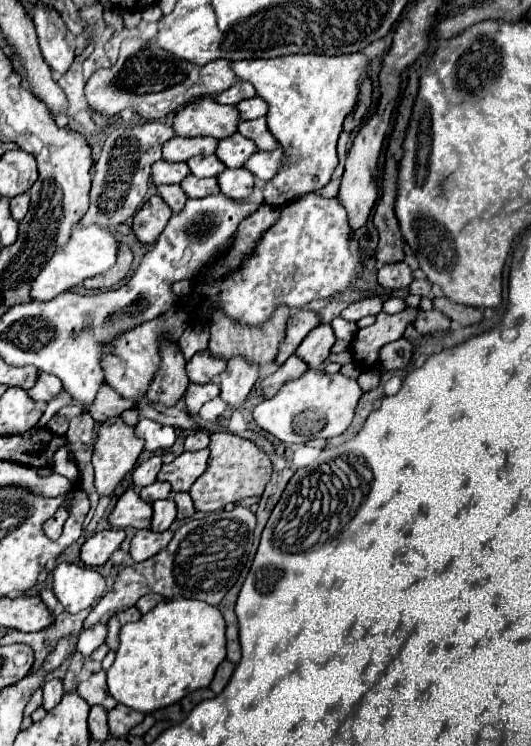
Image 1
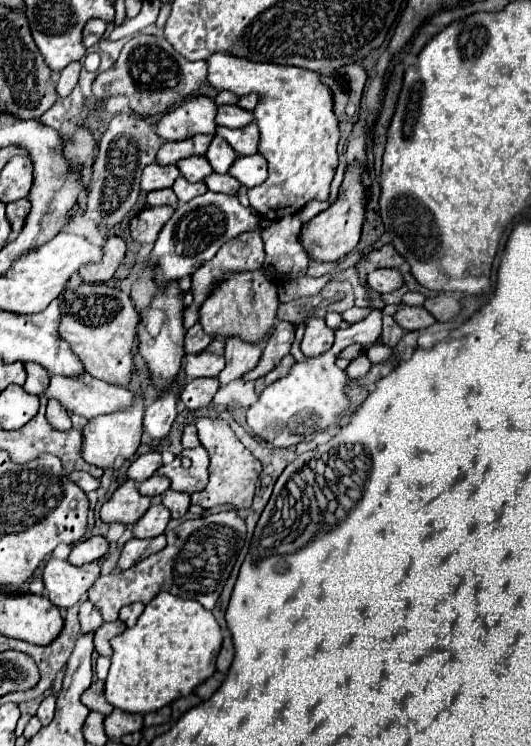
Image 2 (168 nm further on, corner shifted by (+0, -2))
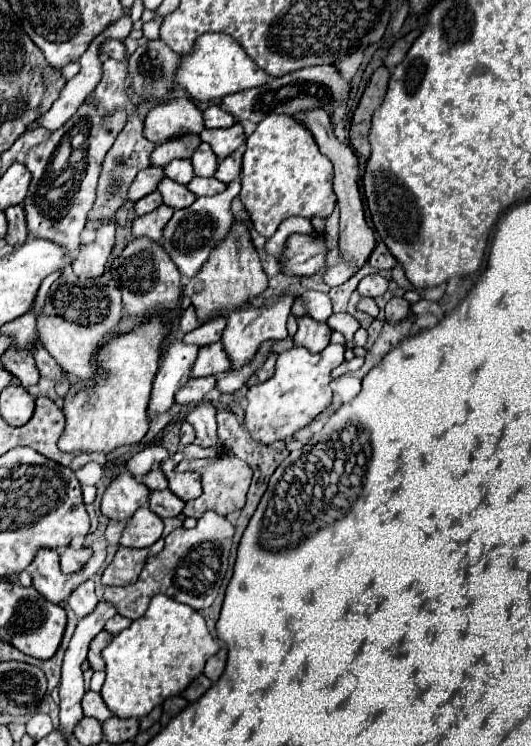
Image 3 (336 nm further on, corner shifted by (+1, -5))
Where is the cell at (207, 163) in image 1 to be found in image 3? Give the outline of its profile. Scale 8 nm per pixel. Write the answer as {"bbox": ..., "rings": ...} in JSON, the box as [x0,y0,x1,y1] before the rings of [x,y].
{"bbox":[163,160,195,184],"rings":[[[173,160],[163,170],[165,170],[167,178],[171,178],[179,184],[189,184],[189,180],[193,180],[193,176],[195,176],[191,160]]]}

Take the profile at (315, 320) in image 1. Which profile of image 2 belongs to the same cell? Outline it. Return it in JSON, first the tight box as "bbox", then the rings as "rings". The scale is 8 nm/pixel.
{"bbox":[242,321,294,381],"rings":[[[280,321],[280,323],[276,325],[276,331],[272,331],[272,335],[270,335],[270,339],[268,339],[268,343],[266,343],[266,347],[264,347],[264,353],[262,353],[258,365],[256,365],[252,371],[248,371],[242,379],[246,379],[246,381],[256,381],[258,377],[262,377],[262,375],[266,375],[270,369],[274,369],[274,365],[276,365],[284,355],[290,353],[292,341],[294,341],[294,325],[292,325],[292,323],[286,323],[286,321]]]}

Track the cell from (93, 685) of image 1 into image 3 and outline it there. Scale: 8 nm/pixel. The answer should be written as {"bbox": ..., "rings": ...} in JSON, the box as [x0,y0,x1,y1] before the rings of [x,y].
{"bbox":[83,690,113,722],"rings":[[[91,690],[83,696],[83,712],[85,712],[85,716],[97,718],[99,722],[105,722],[107,718],[113,716],[111,710],[105,706],[101,694],[99,692],[91,692]]]}

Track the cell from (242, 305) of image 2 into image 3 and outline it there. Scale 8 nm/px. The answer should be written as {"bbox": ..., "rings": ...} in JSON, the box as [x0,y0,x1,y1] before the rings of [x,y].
{"bbox":[183,220,267,322],"rings":[[[235,220],[233,230],[227,234],[227,238],[213,250],[209,260],[203,264],[203,268],[187,282],[183,288],[183,296],[191,298],[191,304],[197,310],[199,322],[209,322],[219,316],[227,316],[229,312],[237,308],[249,306],[251,298],[257,298],[267,288],[267,274],[261,268],[259,256],[255,246],[249,238],[249,228]]]}

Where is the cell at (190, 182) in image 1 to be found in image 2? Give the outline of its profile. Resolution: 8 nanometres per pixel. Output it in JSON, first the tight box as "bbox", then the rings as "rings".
{"bbox":[172,177,208,203],"rings":[[[178,177],[174,181],[174,185],[172,185],[172,191],[176,193],[176,197],[178,197],[180,203],[186,203],[186,201],[190,201],[190,199],[206,193],[208,189],[206,189],[206,185],[202,181],[200,183],[188,183],[184,177]]]}

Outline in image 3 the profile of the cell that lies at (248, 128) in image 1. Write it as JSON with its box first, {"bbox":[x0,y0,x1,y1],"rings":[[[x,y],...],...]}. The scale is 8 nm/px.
{"bbox":[201,122,245,158],"rings":[[[237,122],[229,128],[221,128],[221,130],[203,130],[201,134],[201,140],[211,144],[213,152],[217,154],[217,158],[225,158],[225,156],[231,156],[241,144],[245,144],[245,132],[243,132],[243,126]]]}

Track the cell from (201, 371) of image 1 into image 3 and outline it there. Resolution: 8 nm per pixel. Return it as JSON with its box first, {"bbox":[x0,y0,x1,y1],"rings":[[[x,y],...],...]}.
{"bbox":[191,342,231,378],"rings":[[[221,342],[209,344],[199,348],[199,356],[191,368],[193,378],[203,378],[203,376],[217,376],[221,372],[227,372],[231,368],[231,362],[221,346]]]}

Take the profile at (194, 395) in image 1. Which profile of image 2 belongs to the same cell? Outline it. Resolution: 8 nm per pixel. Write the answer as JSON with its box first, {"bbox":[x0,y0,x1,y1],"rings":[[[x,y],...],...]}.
{"bbox":[180,377,218,409],"rings":[[[210,377],[210,379],[192,379],[180,393],[180,399],[184,401],[184,405],[188,409],[200,409],[206,407],[214,393],[218,391],[218,379]]]}

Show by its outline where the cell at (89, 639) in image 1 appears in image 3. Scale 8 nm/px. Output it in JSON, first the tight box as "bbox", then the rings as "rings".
{"bbox":[67,580,97,618],"rings":[[[93,580],[83,582],[67,600],[67,604],[71,606],[71,610],[77,614],[77,618],[81,616],[89,616],[89,612],[93,612],[93,608],[97,606],[97,594],[95,594],[95,586]]]}

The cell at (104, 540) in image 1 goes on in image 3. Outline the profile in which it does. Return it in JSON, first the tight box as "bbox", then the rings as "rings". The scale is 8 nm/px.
{"bbox":[61,546,93,574],"rings":[[[67,546],[65,552],[61,554],[61,570],[63,574],[73,574],[77,570],[83,568],[83,564],[89,560],[89,556],[93,556],[93,550],[91,548],[71,548]]]}

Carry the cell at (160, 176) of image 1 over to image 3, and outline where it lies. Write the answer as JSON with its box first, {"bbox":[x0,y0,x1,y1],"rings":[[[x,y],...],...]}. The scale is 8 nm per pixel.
{"bbox":[129,166,165,202],"rings":[[[149,166],[149,168],[141,170],[141,172],[137,174],[137,178],[133,180],[131,188],[129,188],[129,200],[137,202],[139,198],[147,196],[147,192],[155,192],[155,190],[157,190],[157,184],[159,184],[161,178],[165,178],[163,168]]]}

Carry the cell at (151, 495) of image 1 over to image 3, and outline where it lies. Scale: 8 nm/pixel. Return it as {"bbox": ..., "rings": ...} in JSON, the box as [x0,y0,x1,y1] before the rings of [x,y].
{"bbox":[143,468,167,492],"rings":[[[159,468],[151,470],[149,474],[145,474],[145,476],[143,476],[143,482],[145,482],[145,486],[147,486],[151,492],[155,492],[155,490],[165,490],[165,488],[167,488],[165,474],[163,474]]]}

